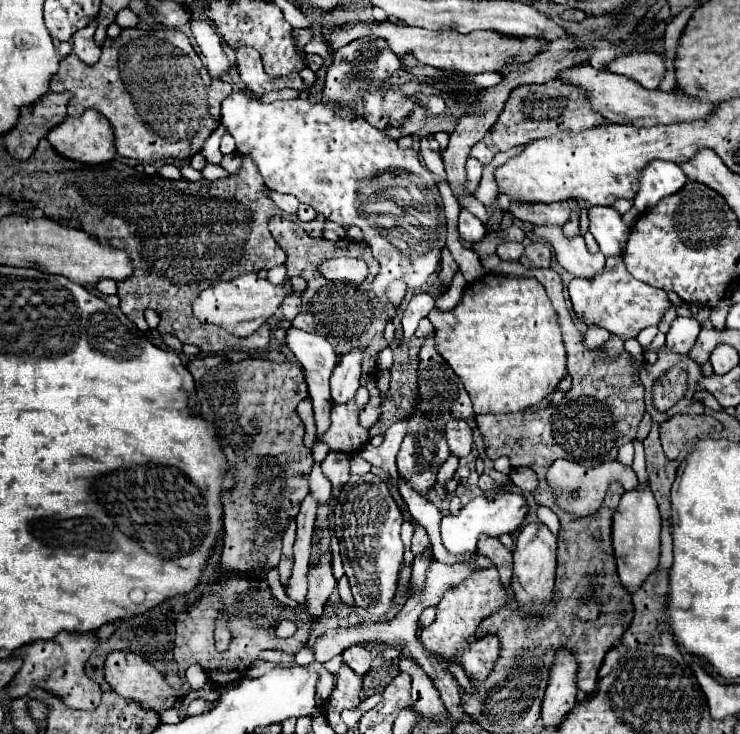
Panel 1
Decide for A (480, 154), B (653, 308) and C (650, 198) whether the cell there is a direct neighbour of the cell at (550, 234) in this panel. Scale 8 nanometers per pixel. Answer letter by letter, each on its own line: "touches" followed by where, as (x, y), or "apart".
A: apart
B: touches (595, 274)
C: apart

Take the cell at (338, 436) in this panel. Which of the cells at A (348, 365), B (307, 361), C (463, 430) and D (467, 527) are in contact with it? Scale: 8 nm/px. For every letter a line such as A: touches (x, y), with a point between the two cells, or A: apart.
A: touches (350, 399)
B: touches (329, 421)
C: apart
D: apart

